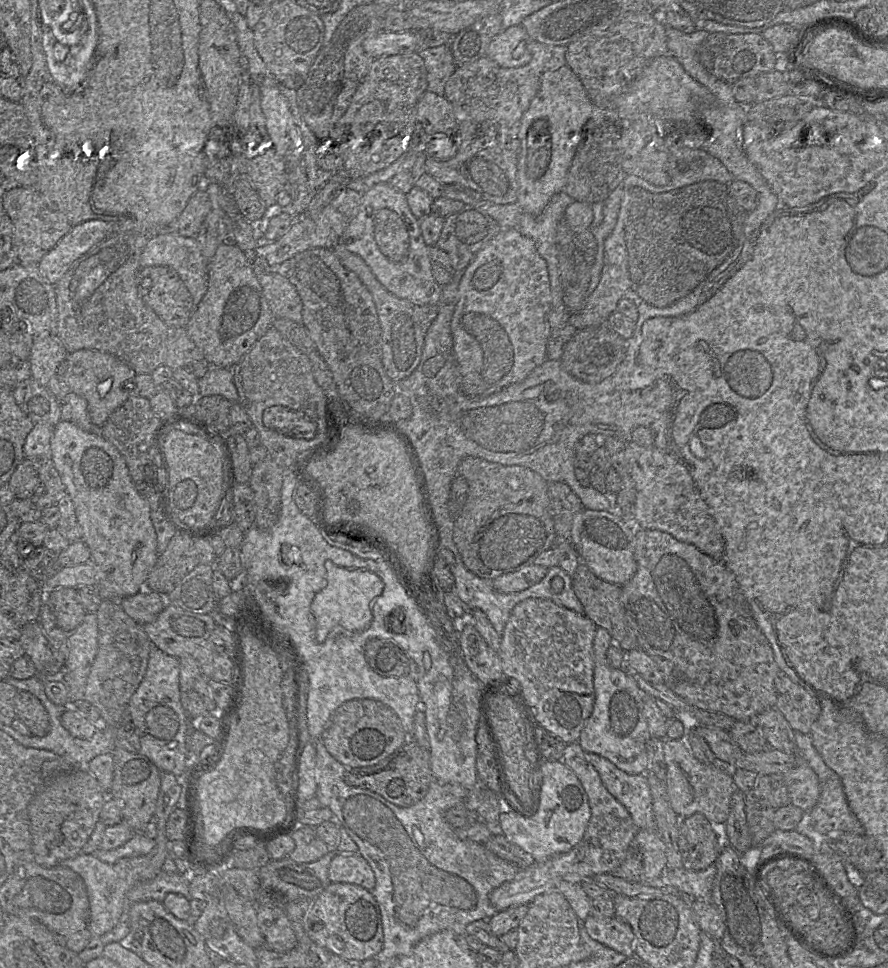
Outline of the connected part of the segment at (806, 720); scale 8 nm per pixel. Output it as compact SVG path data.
M783 673L775 678L774 686L777 693L776 708L791 728L795 732L810 733L812 724L821 713L818 698Z

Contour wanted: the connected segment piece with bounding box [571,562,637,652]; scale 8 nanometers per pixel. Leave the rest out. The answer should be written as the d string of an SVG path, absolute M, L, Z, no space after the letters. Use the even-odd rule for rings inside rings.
M583 562L572 577L572 589L581 602L584 615L597 627L606 629L615 644L624 652L637 649L637 641L633 631L626 624L625 609L621 602L621 585L612 584L598 578Z

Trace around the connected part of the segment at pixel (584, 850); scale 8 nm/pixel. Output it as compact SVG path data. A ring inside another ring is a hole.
M578 742L566 744L562 761L576 774L588 796L591 817L584 835L570 851L554 855L543 862L534 862L520 869L512 880L493 889L489 900L497 911L522 904L529 905L539 894L558 891L558 883L562 880L582 883L597 874L612 873L624 861L629 845L639 830L626 808L607 791L599 773L586 759L585 751Z

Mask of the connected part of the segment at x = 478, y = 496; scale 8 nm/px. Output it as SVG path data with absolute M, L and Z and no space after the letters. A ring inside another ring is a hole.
M466 457L458 465L458 474L464 477L469 485L467 501L461 513L454 518L453 541L465 567L480 578L491 579L517 571L527 565L534 564L535 559L543 552L555 545L557 534L554 528L554 521L550 510L550 499L548 495L548 482L535 471L521 465L502 465L489 462L478 457Z

